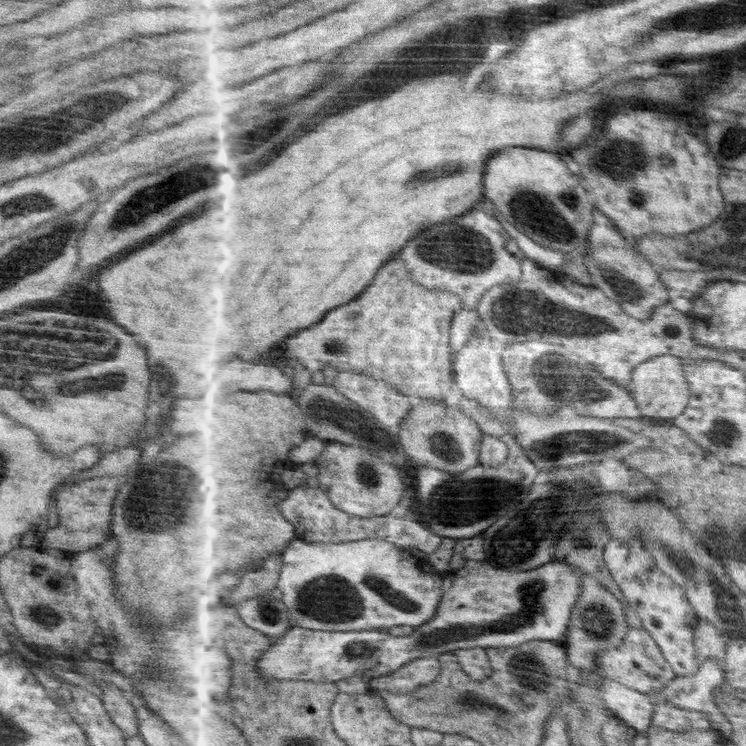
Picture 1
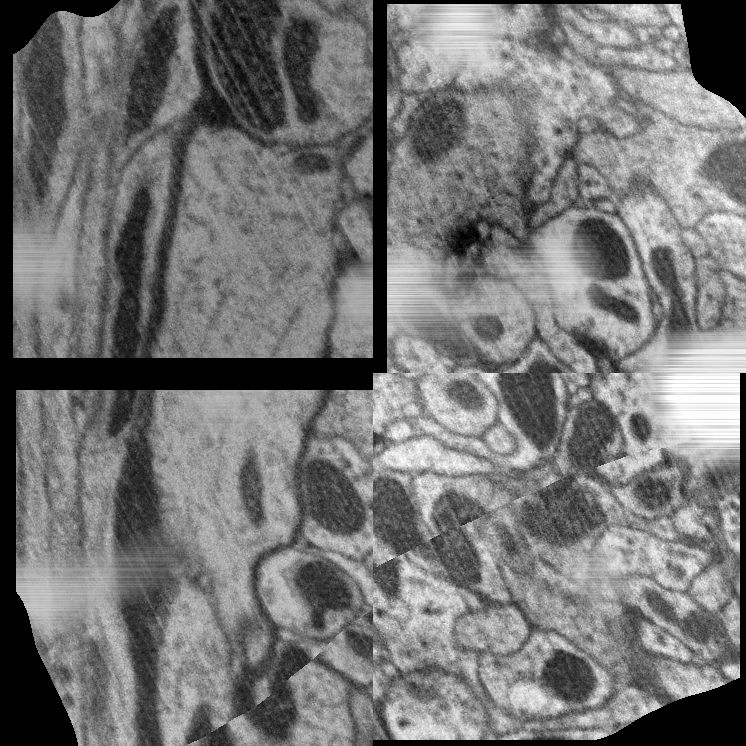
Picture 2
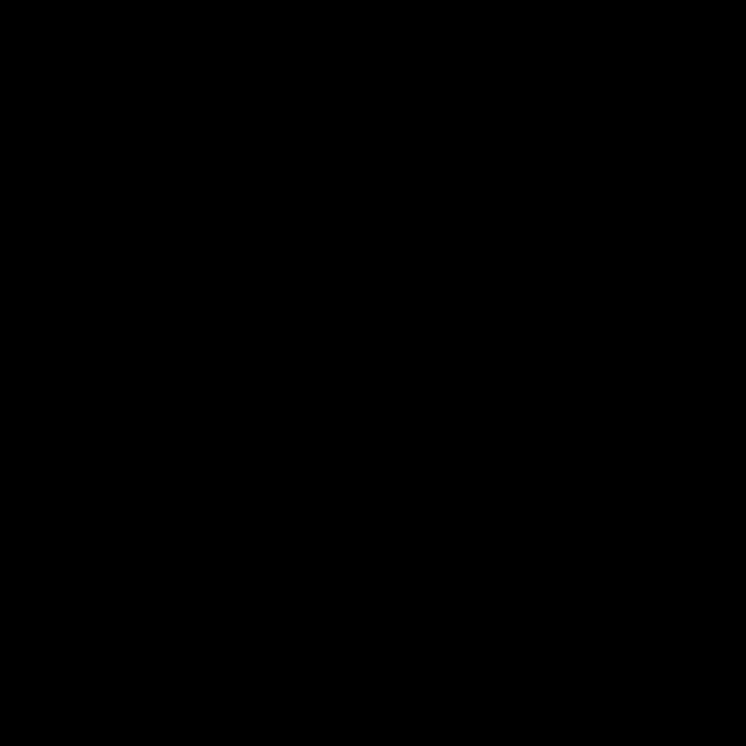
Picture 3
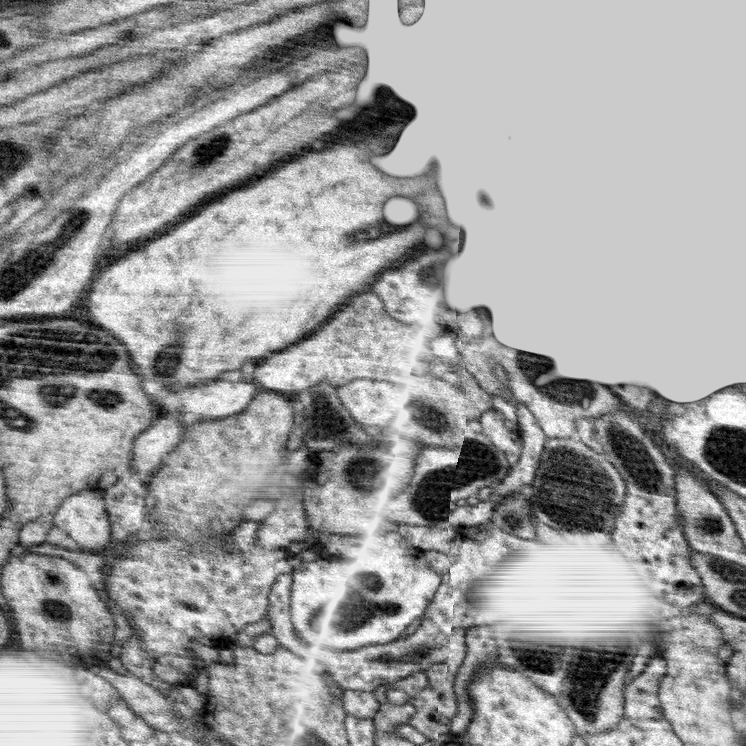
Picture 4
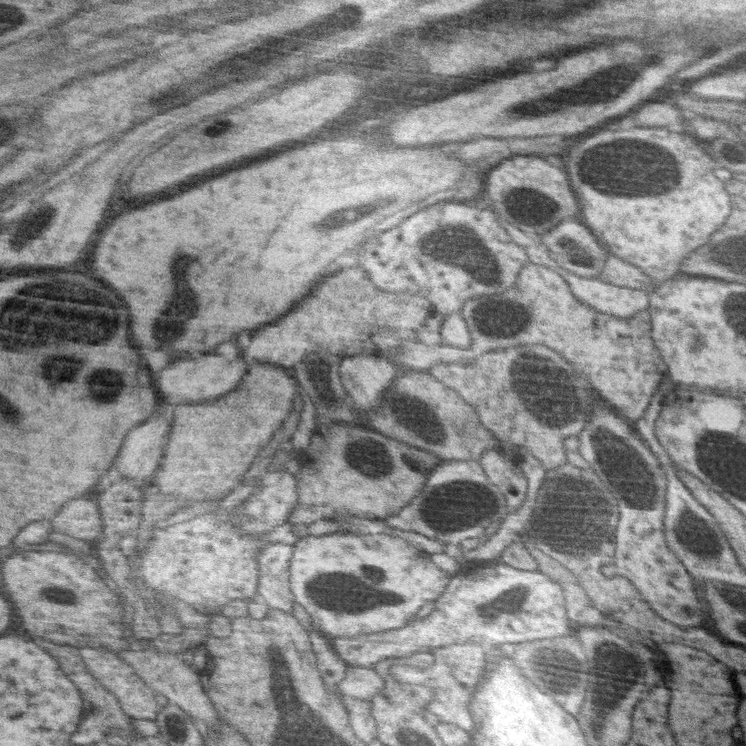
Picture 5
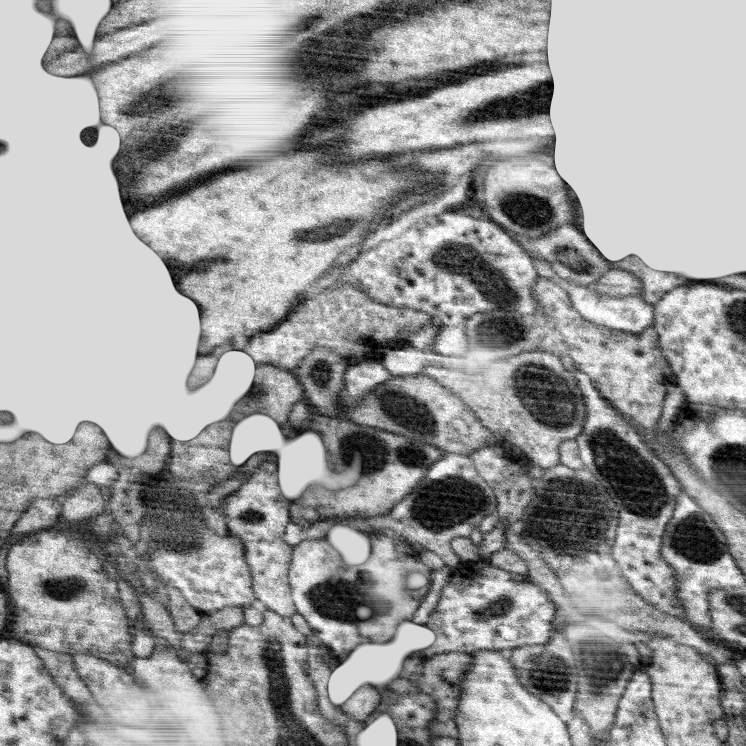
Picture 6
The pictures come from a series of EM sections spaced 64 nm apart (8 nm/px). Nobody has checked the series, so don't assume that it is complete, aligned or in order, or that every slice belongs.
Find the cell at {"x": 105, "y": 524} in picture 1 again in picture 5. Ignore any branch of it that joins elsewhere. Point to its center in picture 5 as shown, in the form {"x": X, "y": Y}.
{"x": 80, "y": 521}

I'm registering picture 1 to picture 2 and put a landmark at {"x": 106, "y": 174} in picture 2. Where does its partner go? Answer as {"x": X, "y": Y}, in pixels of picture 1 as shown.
{"x": 117, "y": 174}

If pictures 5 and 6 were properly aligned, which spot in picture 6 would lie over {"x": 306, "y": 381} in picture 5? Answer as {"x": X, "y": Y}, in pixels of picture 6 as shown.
{"x": 308, "y": 386}

